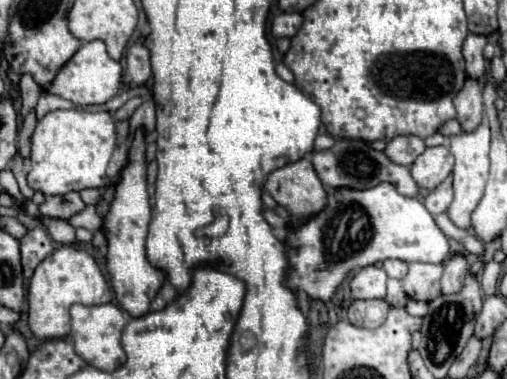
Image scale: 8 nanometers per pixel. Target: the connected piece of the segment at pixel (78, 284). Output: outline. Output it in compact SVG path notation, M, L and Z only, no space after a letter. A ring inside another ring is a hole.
M63 245L56 248L48 258L40 262L34 270L28 288L28 324L36 338L66 338L70 332L70 306L72 304L108 304L112 292L102 276L96 260L82 248Z

